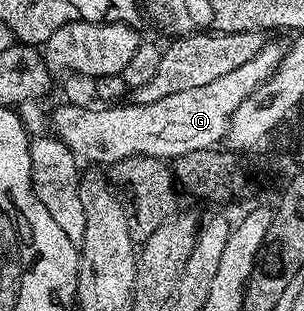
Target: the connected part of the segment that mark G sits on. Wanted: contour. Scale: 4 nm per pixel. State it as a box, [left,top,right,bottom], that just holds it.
[51,45,279,165]

